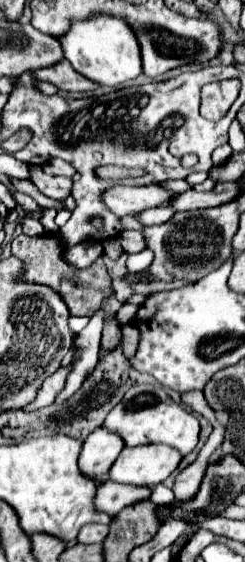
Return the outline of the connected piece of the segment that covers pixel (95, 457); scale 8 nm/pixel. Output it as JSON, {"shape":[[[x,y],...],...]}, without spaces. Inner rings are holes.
{"shape":[[[98,427],[82,443],[82,451],[78,457],[80,471],[88,479],[102,479],[120,455],[122,447],[124,443],[122,439],[118,439],[118,435],[106,431],[104,427]]]}

